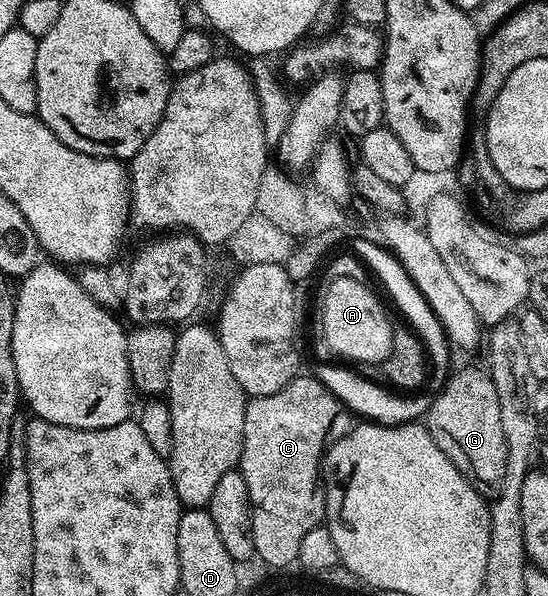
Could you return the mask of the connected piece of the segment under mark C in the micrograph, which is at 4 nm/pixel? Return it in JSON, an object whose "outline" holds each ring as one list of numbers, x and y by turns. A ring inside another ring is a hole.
{"outline":[[298,376,292,382,287,383,279,392,271,396,259,396,249,398,245,403,245,419,243,420,243,448,241,449,241,460,239,469,243,480,247,480,247,492,249,493,249,508,252,510,251,516,251,536,255,540,255,555,262,558,269,568,275,566,289,566,294,561,300,559,299,544,303,544,303,536,311,532,311,528,322,525,325,516,325,491,323,489,323,455,327,449,325,437,329,434,329,429,337,422,337,417,343,414,343,407,337,401,337,397,325,387,316,376]]}

